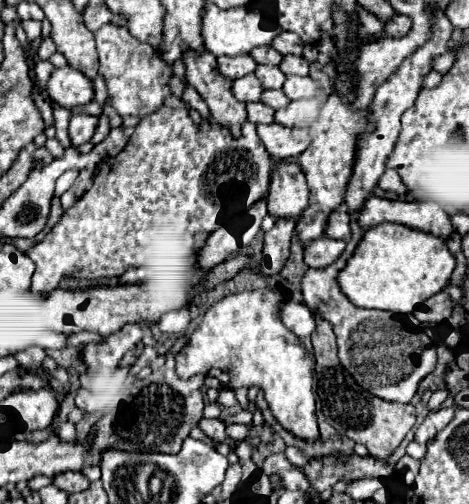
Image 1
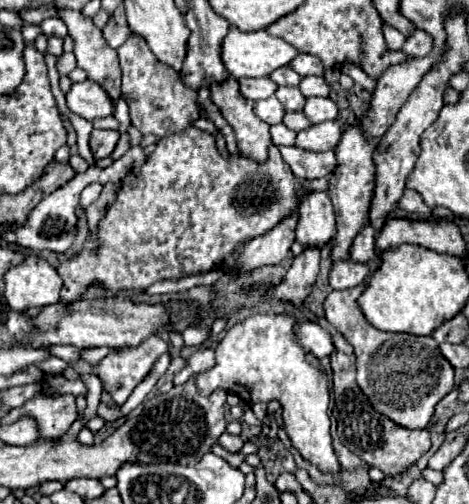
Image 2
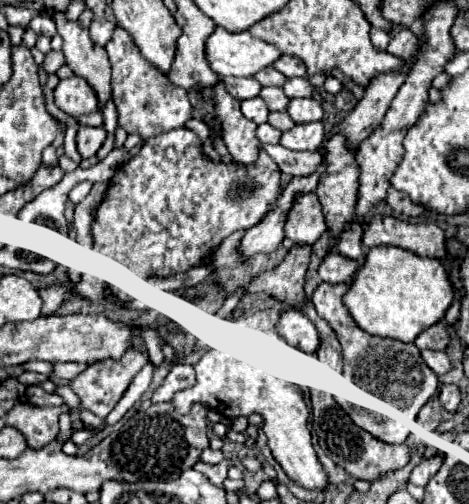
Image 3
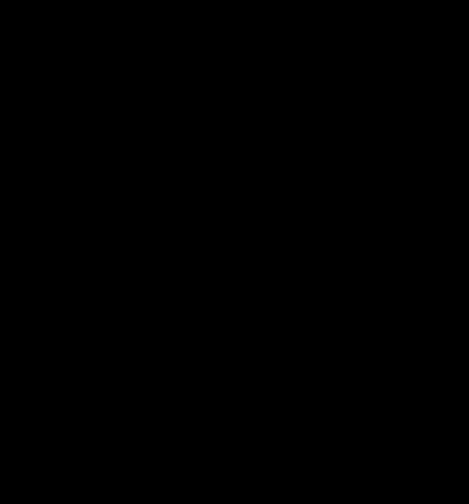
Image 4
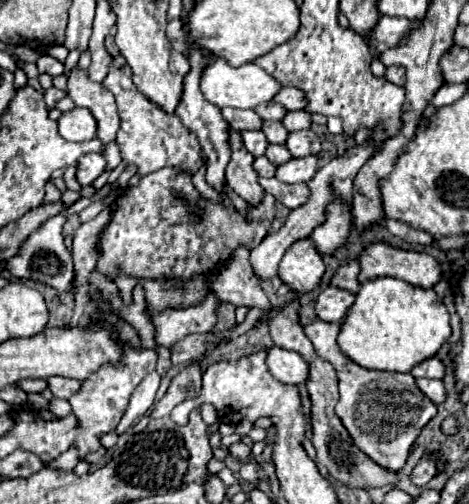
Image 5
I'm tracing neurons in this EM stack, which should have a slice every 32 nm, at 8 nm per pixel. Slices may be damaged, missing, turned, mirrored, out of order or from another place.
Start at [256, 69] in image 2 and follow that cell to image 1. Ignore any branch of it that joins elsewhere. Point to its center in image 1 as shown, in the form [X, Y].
[227, 33]

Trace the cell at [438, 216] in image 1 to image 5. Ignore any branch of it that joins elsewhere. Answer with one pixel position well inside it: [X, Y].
[382, 260]

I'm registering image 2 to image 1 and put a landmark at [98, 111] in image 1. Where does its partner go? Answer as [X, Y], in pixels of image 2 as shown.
[121, 127]

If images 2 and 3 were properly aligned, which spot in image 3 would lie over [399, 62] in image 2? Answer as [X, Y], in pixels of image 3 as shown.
[386, 65]

